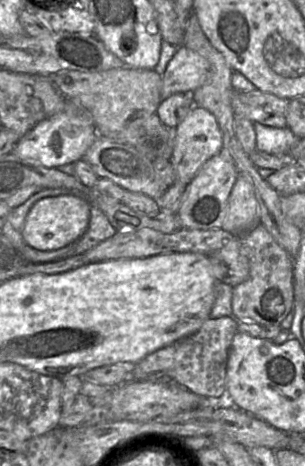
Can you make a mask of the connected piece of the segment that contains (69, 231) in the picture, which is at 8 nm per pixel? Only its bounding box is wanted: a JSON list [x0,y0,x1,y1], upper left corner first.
[23,195,90,250]

